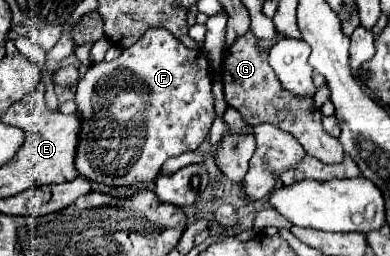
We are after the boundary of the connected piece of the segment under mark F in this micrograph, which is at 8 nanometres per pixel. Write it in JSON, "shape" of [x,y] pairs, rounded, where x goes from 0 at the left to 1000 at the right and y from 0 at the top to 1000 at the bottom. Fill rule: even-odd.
{"shape":[[[374,117],[333,188],[313,195],[292,242],[241,250],[200,320],[195,414],[205,445],[205,523],[190,648],[205,688],[272,727],[359,727],[410,688],[415,641],[472,594],[503,586],[533,531],[554,461],[544,375],[544,273],[518,195],[487,195],[431,117]]]}

